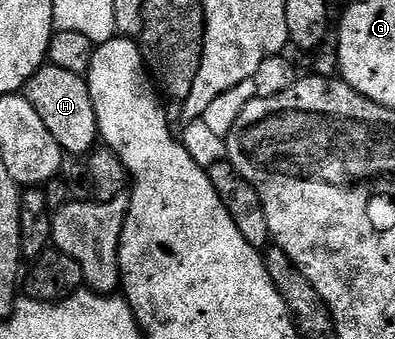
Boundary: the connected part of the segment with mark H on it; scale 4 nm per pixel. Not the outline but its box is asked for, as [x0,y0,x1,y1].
[22,63,100,155]

